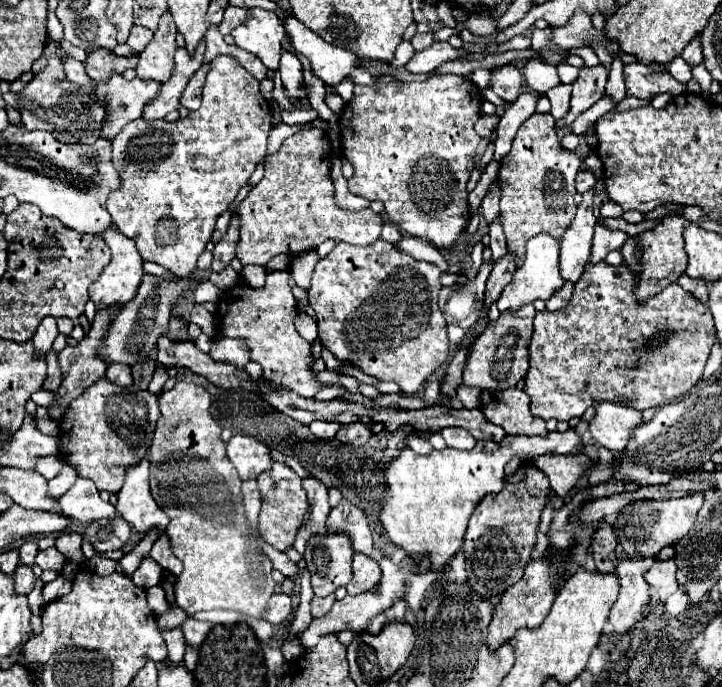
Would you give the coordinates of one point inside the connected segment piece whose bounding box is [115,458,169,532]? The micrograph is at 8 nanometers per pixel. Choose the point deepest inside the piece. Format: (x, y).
(135, 504)

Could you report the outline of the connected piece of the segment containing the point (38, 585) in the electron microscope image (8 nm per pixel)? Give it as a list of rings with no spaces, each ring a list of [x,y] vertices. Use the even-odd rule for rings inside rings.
[[[37,578],[37,582],[35,582],[35,588],[31,590],[31,594],[27,596],[29,598],[29,602],[31,602],[31,612],[33,614],[41,614],[43,612],[43,598],[41,598],[41,590],[43,590],[43,580],[41,578]]]

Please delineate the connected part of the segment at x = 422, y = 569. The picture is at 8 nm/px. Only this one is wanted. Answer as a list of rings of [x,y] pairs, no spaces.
[[[381,554],[379,566],[381,566],[381,580],[379,580],[379,584],[377,584],[373,590],[363,592],[363,594],[355,594],[355,596],[349,596],[349,594],[347,594],[343,600],[337,600],[337,602],[333,604],[333,608],[331,608],[329,614],[325,614],[323,618],[313,618],[311,624],[307,626],[307,630],[303,630],[301,636],[299,636],[299,640],[301,640],[303,646],[311,648],[311,646],[315,646],[315,644],[319,642],[321,636],[333,634],[333,632],[339,632],[339,630],[353,630],[353,632],[365,630],[375,616],[379,616],[381,612],[385,612],[385,610],[391,608],[397,600],[403,598],[405,586],[407,586],[407,578],[409,578],[409,576],[427,574],[427,572],[431,570],[431,560],[429,560],[429,556],[425,554],[425,556],[419,558],[419,564],[417,564],[417,560],[415,560],[413,556],[405,556],[405,560],[403,560],[401,564],[395,564],[395,562],[391,560],[391,556]]]

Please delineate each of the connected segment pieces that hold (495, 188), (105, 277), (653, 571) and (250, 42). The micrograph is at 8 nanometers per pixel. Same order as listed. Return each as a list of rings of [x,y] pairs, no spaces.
[[[493,182],[483,198],[483,204],[481,204],[481,210],[483,210],[483,216],[487,220],[487,224],[491,224],[495,220],[495,216],[499,214],[499,198],[501,198],[501,190],[499,190],[499,184]]]
[[[111,224],[105,232],[103,238],[107,242],[107,246],[111,248],[111,262],[103,268],[103,272],[99,274],[99,278],[89,286],[89,298],[95,302],[95,306],[115,306],[115,304],[127,304],[133,296],[135,290],[139,288],[139,282],[143,278],[143,258],[135,248],[135,242],[131,238],[127,238],[125,234],[121,234],[121,230]]]
[[[675,558],[657,560],[645,574],[645,580],[655,588],[661,602],[665,602],[677,588],[677,562]]]
[[[251,8],[251,16],[247,18],[247,22],[237,26],[231,36],[235,38],[235,44],[239,48],[259,56],[267,68],[279,68],[281,40],[285,34],[275,12]]]

